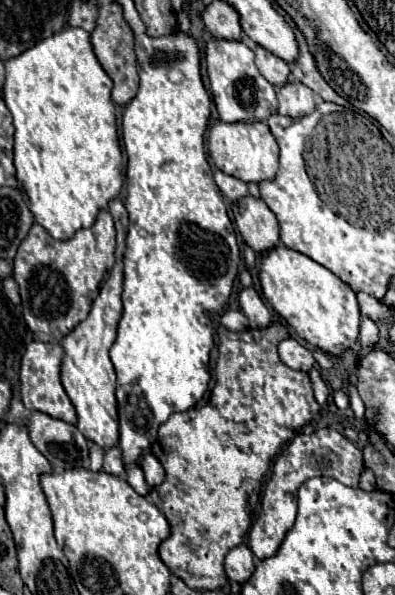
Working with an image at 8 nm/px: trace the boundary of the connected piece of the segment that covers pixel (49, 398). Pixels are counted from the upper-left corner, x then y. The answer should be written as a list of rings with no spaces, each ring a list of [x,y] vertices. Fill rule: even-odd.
[[[32,341],[26,345],[26,351],[22,355],[22,365],[20,365],[20,397],[26,409],[30,411],[40,411],[46,413],[54,419],[62,419],[66,423],[76,423],[76,411],[74,405],[70,403],[62,383],[60,383],[60,363],[64,357],[64,349],[58,341],[42,343],[42,341]]]

